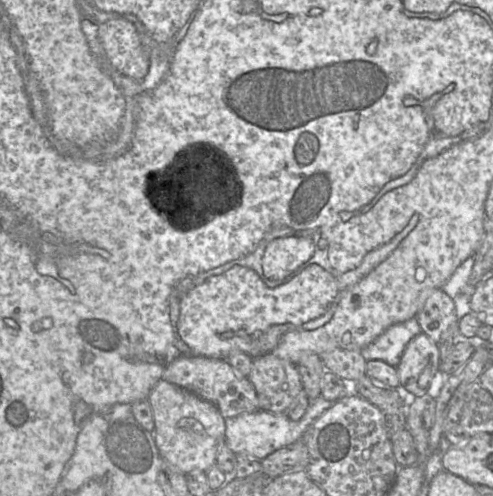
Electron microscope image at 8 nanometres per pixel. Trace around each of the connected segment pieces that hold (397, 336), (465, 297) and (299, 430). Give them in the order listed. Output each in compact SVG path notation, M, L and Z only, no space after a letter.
M415 316L391 325L360 352L366 361L382 360L397 367L407 344L421 332L422 329Z
M473 256L467 258L441 287L454 300L456 315L459 320L472 313L470 300L476 287L469 285L468 280L474 263Z
M322 396L310 400L305 414L299 421L290 420L284 413L272 413L264 410L226 418L225 443L235 454L242 453L251 458L263 460L274 451L302 438L313 421L333 406L334 403L325 400Z

